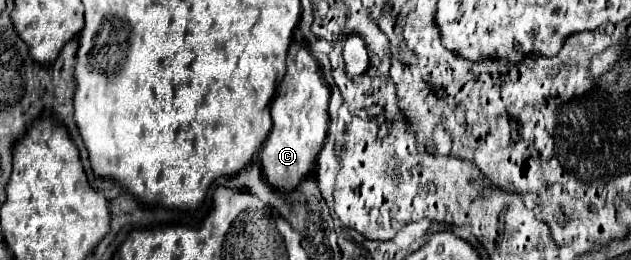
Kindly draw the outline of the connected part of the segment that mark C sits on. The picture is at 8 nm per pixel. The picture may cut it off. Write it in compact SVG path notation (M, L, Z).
M293 41L287 53L287 73L281 85L277 87L275 99L271 103L273 127L259 153L261 171L275 189L293 191L299 185L301 177L313 171L315 159L327 137L329 95L331 91L321 73L319 63L309 53L305 43Z

